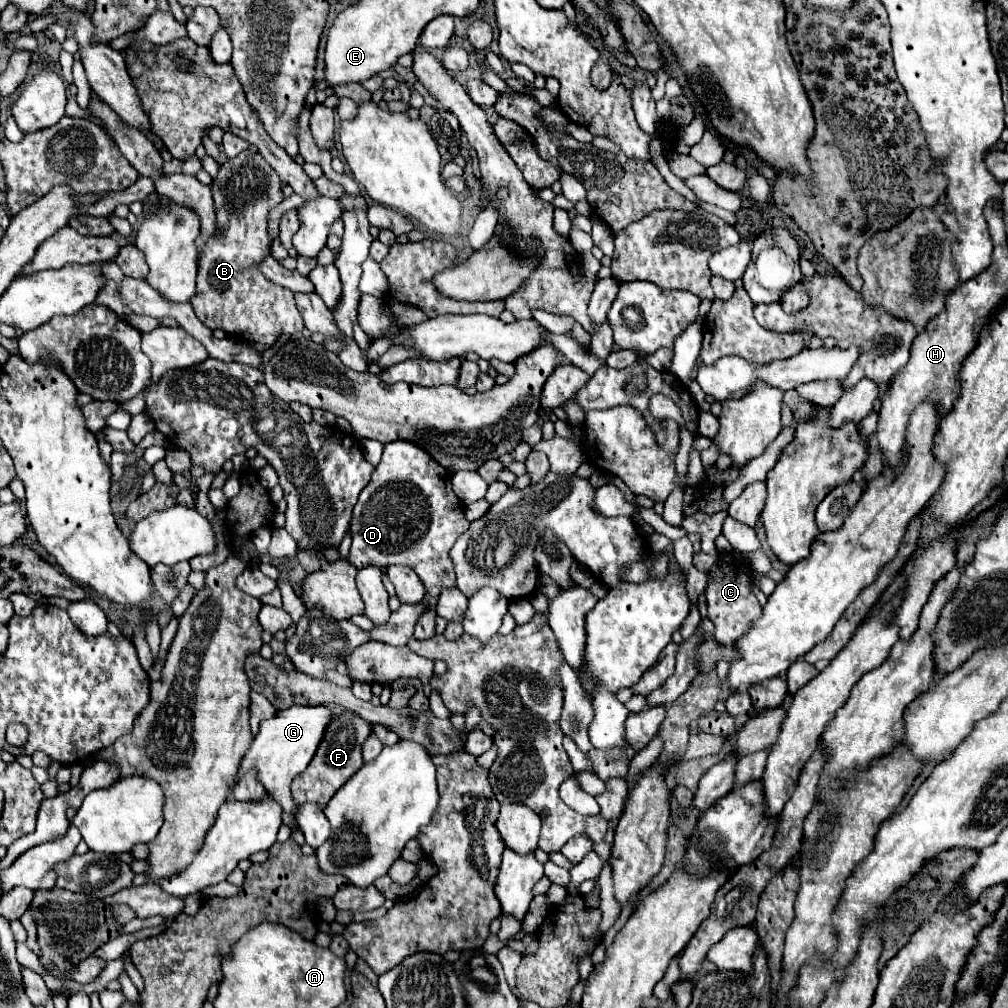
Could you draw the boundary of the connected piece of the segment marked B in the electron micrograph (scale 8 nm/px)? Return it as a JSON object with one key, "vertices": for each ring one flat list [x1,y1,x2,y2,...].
{"vertices":[[246,150,220,164,210,188,216,208,216,230,220,234,218,238,208,238,200,252,196,294,190,300,194,314,206,328,222,328,230,338,244,342,272,346,284,334,298,336,304,322,294,304,294,292,266,280,258,270,258,264,270,254,268,212,284,200,278,174,258,152]]}

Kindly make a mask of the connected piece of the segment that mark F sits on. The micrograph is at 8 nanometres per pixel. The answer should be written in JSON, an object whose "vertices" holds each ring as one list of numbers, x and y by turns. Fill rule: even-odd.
{"vertices":[[350,710,334,716,334,720,330,722,330,726,328,726,328,730,326,730,326,734,318,746,316,756,312,758,308,768,298,778,294,778,294,782,292,782,294,800,298,804,318,802,320,808,324,808,328,804,328,800,336,794,336,790,340,786,344,786,348,782,348,778,352,778,356,774,356,770,364,764,360,750,362,750,364,740,370,736,370,732,372,732,370,722,362,720,360,716,356,716]]}

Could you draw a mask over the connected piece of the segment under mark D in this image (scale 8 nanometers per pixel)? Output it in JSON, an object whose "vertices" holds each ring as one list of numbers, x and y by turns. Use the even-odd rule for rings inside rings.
{"vertices":[[404,440,386,444,382,460,372,472,370,484,360,492,358,502,354,506,354,516,350,522,352,548,348,560,356,568,364,568,370,564,378,568,388,568,392,564,406,564,418,574,430,596,438,596,444,588,454,586,456,576,448,552,458,540,458,536,466,532,466,528,470,528,470,522,464,516,464,508,458,496,454,494,450,480,452,472,442,468,430,454,422,452,422,448,418,448,416,444,406,444]]}

